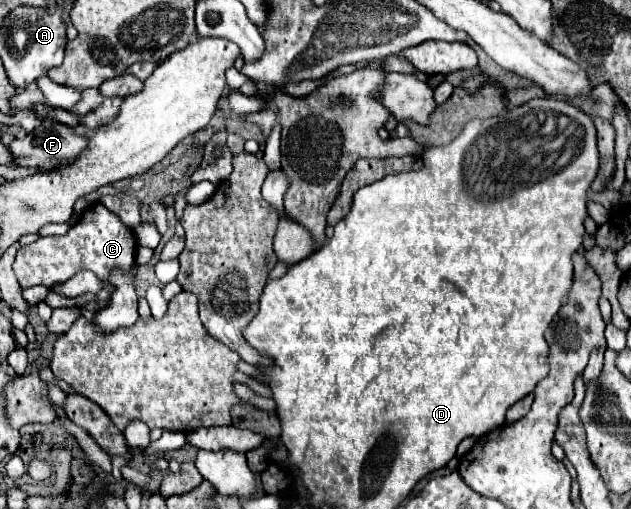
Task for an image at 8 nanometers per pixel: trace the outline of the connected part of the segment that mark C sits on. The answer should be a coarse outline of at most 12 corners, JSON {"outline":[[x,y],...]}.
{"outline":[[94,204],[70,234],[22,246],[22,288],[134,266],[134,232]]}

